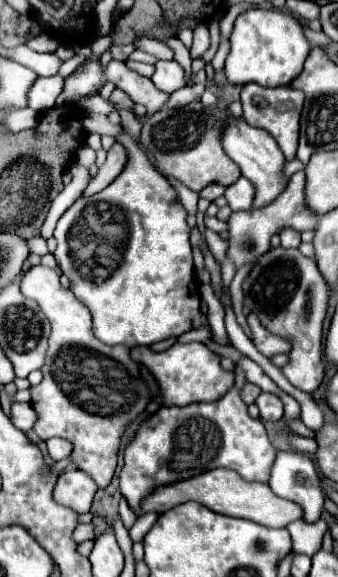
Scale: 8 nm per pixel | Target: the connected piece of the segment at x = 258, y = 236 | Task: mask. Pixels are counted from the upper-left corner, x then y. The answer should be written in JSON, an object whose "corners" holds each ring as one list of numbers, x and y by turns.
{"corners":[[297,171,285,191,267,207,253,207,249,211,237,211,231,213,227,225,229,225,229,249,227,249,227,257,233,261,233,265,239,269,245,263,253,263,257,257,261,257,263,253,271,248,271,237,277,235,283,227,291,227,295,231,305,231,305,229,313,229,317,223,317,217,305,207,305,197,303,197,303,185,305,185,305,173]]}

